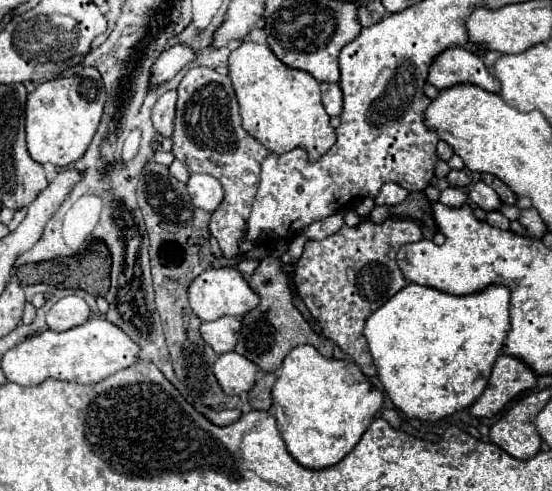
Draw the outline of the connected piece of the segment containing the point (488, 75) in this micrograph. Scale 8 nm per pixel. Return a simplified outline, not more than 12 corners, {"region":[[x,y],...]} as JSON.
{"region":[[447,49],[431,65],[439,91],[459,83],[499,93],[499,81],[467,49]]}

